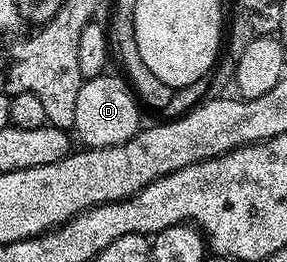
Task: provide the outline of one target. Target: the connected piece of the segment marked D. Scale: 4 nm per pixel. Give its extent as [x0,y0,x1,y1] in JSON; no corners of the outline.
[72,71,142,149]

